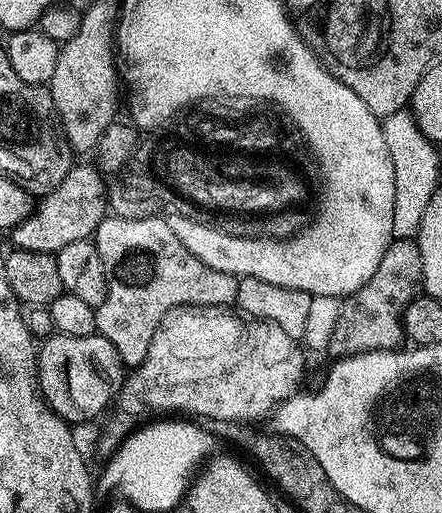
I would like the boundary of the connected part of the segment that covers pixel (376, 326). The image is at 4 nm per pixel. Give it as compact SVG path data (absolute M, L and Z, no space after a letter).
M394 238L389 243L387 252L383 252L383 260L379 260L379 268L375 268L375 276L363 284L354 294L348 295L341 302L339 320L335 320L335 332L331 332L328 353L333 356L366 354L372 350L397 350L405 338L405 310L411 300L418 297L423 290L423 256L419 252L413 238Z

